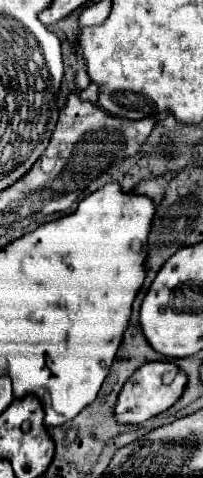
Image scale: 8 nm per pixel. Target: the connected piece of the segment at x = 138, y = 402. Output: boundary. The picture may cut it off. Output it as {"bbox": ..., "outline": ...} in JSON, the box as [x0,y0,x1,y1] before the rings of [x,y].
{"bbox":[115,362,187,424],"outline":[[[147,362],[141,368],[137,368],[131,378],[125,382],[125,386],[119,392],[117,404],[115,404],[115,418],[119,424],[141,424],[163,410],[171,408],[183,394],[187,384],[187,376],[183,370],[179,370],[175,364],[169,362]]]}

